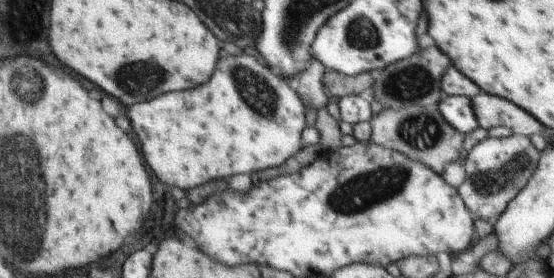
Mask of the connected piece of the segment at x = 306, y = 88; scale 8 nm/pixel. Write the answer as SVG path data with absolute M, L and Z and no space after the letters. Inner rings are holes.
M317 59L311 60L311 66L299 74L297 82L294 84L299 98L305 103L305 108L312 108L319 112L328 104L327 96L323 92L323 75L328 70Z

